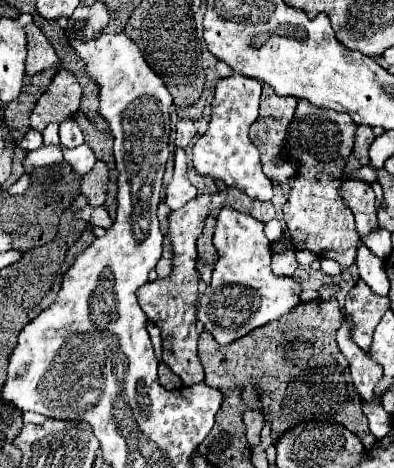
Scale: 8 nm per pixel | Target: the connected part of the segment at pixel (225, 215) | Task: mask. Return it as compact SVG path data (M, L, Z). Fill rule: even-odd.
M222 208L214 232L214 246L218 250L218 262L212 272L212 284L198 300L198 320L218 344L230 344L254 328L286 316L298 306L302 286L296 278L272 274L272 244L260 220L232 208Z

